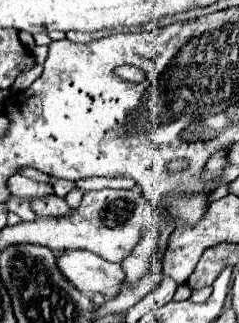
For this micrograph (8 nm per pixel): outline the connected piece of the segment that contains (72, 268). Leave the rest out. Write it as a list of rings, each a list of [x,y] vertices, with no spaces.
[[[65,250],[57,256],[57,268],[85,296],[103,294],[113,298],[119,294],[123,282],[123,270],[119,264],[111,264],[101,256],[87,250]]]

